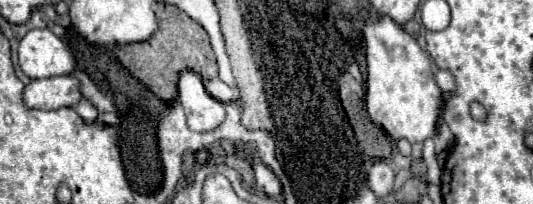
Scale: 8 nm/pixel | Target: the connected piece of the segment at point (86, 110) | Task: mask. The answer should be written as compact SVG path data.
M82 98L78 104L74 104L74 106L70 106L78 116L82 116L84 120L88 120L88 122L92 122L92 120L96 120L96 116L98 116L98 110L96 110L96 106L90 102L90 100L86 100L86 98Z

